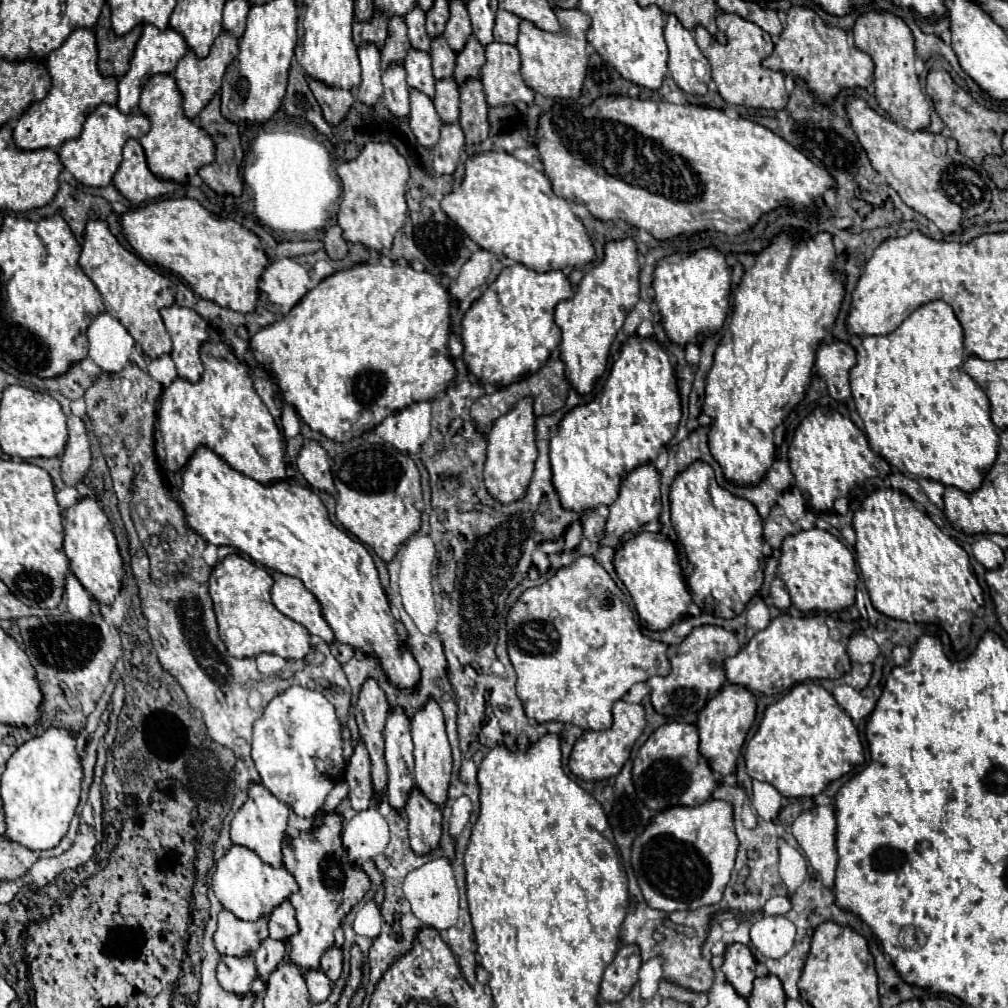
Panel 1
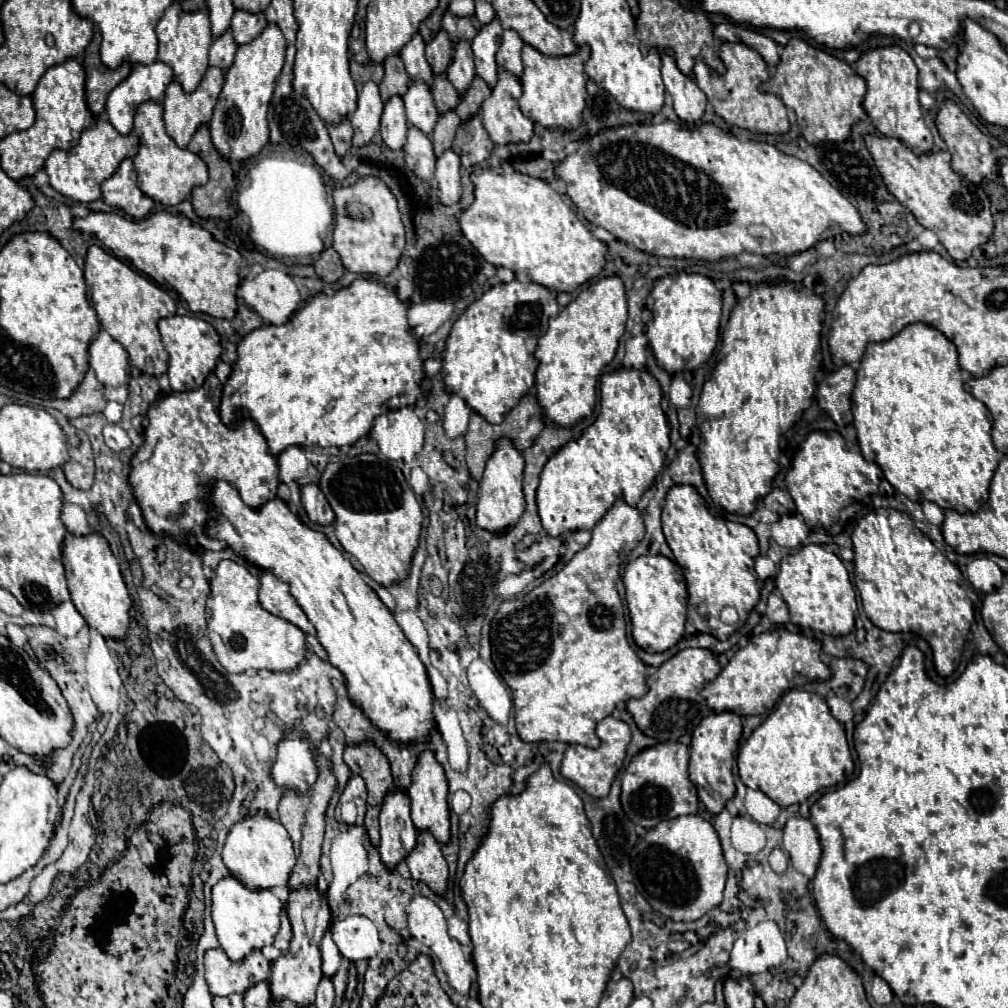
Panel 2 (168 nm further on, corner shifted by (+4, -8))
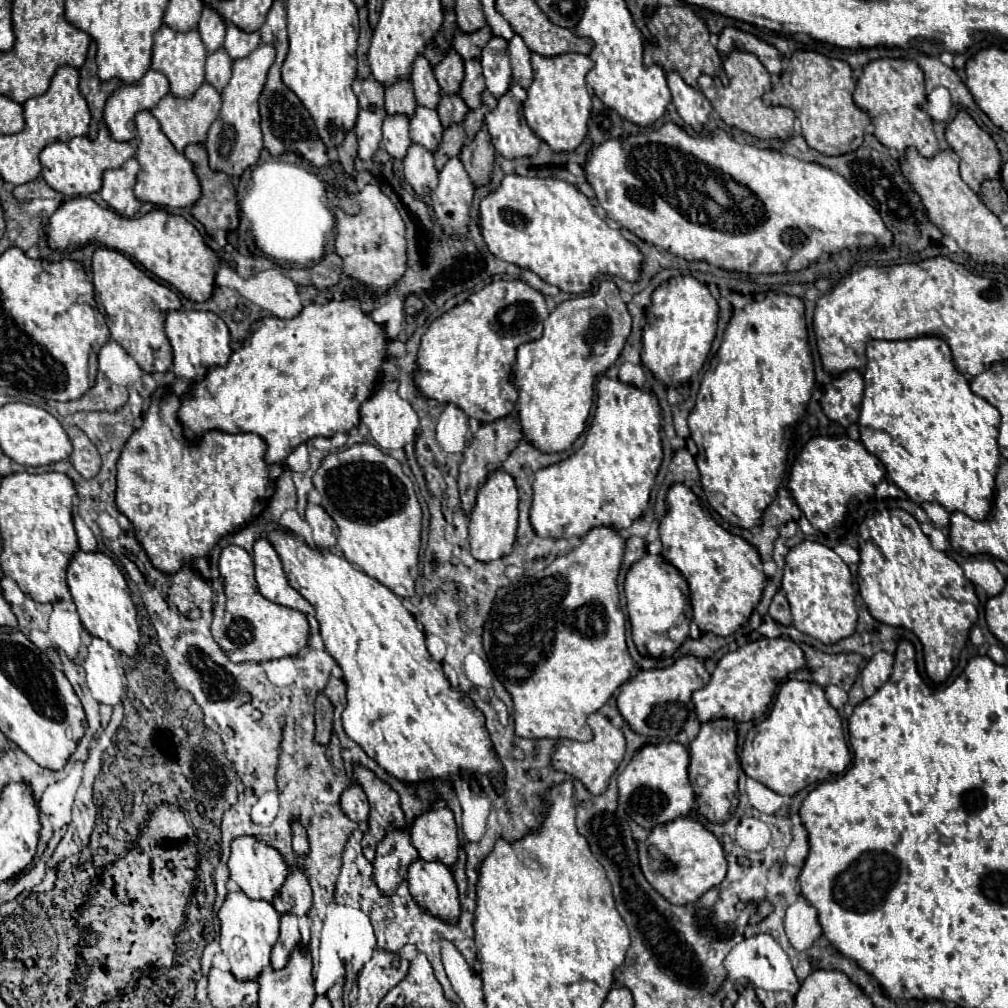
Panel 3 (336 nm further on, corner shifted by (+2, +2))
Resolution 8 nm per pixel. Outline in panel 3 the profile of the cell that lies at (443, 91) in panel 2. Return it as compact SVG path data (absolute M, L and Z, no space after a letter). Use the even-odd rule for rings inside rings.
M442 94L442 100L438 104L438 116L440 116L444 128L452 126L452 122L460 122L462 124L466 112L468 112L468 106L464 104L464 100L460 96Z

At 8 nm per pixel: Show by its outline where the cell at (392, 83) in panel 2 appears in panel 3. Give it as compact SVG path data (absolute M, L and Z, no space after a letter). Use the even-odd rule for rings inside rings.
M400 80L386 90L386 114L404 114L412 118L414 110L416 110L416 100L410 80Z

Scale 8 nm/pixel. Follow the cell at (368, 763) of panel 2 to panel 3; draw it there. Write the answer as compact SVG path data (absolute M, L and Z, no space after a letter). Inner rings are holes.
M356 766L354 776L370 800L370 820L368 820L368 832L362 838L362 850L364 850L364 858L372 862L376 854L376 846L384 838L386 830L390 826L402 830L406 826L406 820L400 810L398 794L386 782L378 780L374 772L370 772L364 766Z

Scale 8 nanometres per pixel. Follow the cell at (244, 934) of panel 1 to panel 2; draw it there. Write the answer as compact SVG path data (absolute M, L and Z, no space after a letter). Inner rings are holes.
M210 948L204 954L204 966L206 966L206 982L214 996L228 996L232 992L246 992L254 982L266 980L270 976L268 960L262 956L262 952L250 952L242 964L234 964L222 952L222 948Z

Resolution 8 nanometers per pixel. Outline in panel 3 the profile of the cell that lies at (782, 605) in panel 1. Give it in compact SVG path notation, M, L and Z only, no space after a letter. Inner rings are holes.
M782 590L776 592L776 596L772 598L772 604L770 604L770 616L776 624L782 624L782 626L790 626L792 624L792 614L790 614L790 606L788 606L788 600L784 596Z

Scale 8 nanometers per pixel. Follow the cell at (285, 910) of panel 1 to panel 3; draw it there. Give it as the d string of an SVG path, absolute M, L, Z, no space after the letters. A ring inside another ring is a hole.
M286 914L280 920L280 938L276 946L272 948L272 968L280 970L288 964L290 954L300 944L300 930L298 930L298 918L294 914Z

